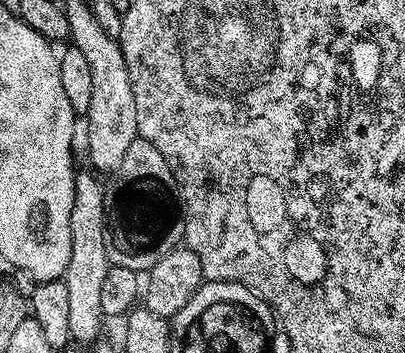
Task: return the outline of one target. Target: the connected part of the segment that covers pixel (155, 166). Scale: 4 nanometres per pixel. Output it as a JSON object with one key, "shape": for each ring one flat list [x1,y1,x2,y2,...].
{"shape":[[137,137,130,145,130,149,126,149,126,157,118,161,118,165,110,172,107,179,103,184,106,257,111,266,146,273,154,265,158,265,158,261,162,261,166,253,181,246,184,237,184,216,178,206,177,196,170,186,172,179,170,165,166,157,162,157,162,153,158,153,158,149,150,145,150,141]]}

